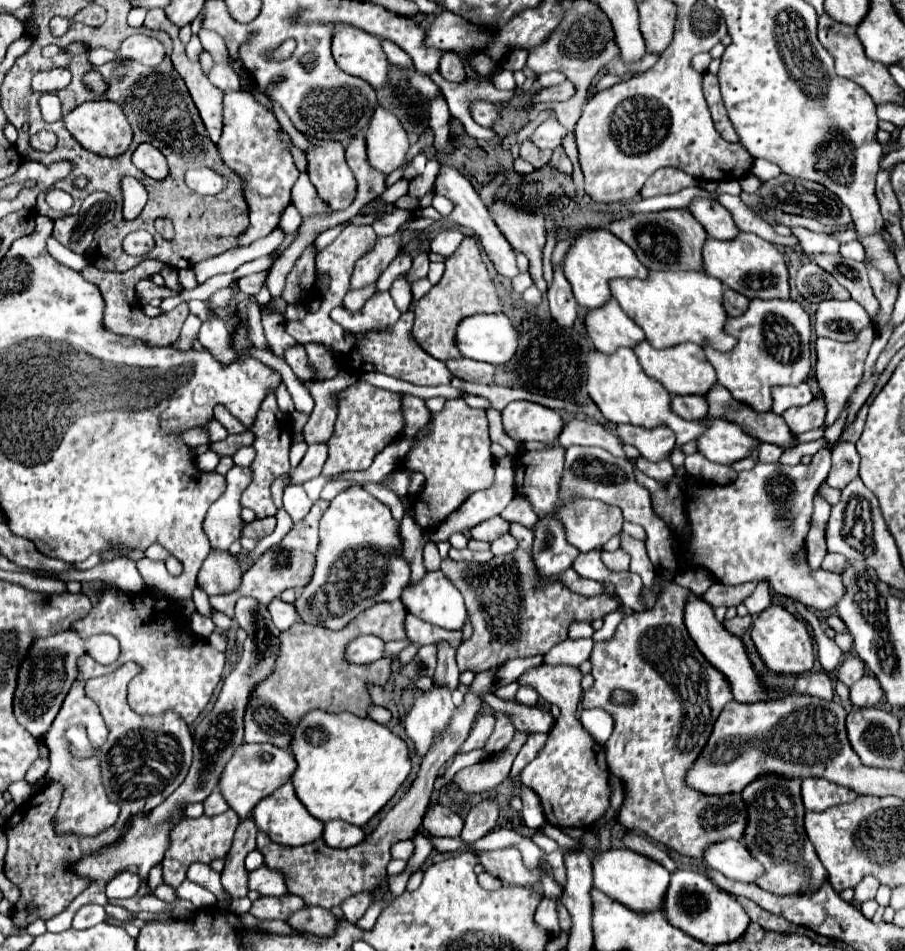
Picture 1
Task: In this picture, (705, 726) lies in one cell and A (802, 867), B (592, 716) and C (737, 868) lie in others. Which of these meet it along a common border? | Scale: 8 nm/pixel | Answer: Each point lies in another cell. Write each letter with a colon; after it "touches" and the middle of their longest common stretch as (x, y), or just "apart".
A: touches (745, 815)
B: touches (606, 712)
C: touches (719, 840)

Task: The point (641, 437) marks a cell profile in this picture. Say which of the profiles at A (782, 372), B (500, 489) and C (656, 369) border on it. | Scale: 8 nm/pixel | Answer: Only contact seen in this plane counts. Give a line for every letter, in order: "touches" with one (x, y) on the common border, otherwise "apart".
A: apart
B: apart
C: apart

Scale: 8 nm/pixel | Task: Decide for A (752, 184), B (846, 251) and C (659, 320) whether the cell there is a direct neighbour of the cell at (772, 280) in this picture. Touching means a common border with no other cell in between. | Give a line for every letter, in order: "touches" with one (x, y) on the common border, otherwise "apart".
A: apart
B: apart
C: touches (714, 276)

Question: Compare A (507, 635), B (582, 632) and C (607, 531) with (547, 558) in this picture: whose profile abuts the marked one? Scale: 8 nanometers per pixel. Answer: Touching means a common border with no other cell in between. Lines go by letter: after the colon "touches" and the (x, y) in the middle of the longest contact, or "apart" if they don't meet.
A: touches (530, 555)
B: apart
C: touches (565, 532)

